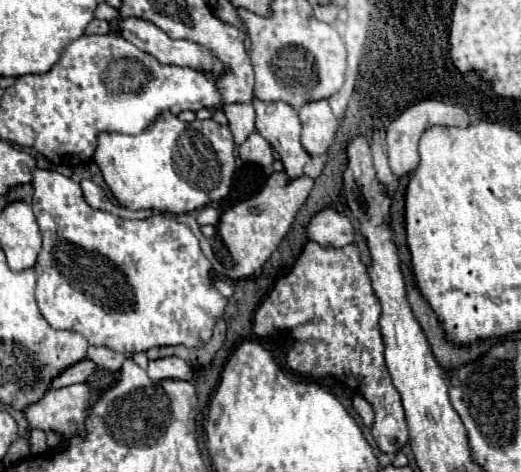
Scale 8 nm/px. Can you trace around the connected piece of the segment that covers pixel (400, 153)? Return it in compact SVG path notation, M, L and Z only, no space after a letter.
M420 101L412 107L408 107L400 117L396 117L388 127L386 127L386 151L388 151L388 163L390 169L396 177L406 177L410 173L414 173L414 169L418 167L418 141L422 137L422 133L432 127L432 125L442 125L442 127L468 127L470 119L468 113L462 107L450 105L450 103L442 103L442 101Z

